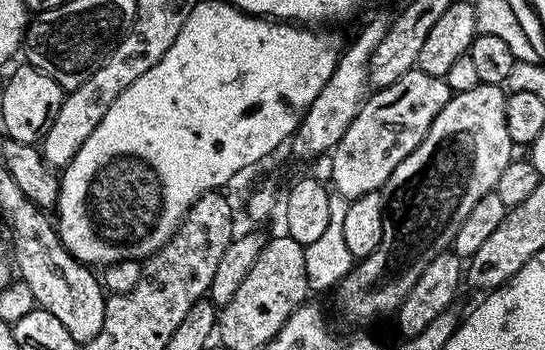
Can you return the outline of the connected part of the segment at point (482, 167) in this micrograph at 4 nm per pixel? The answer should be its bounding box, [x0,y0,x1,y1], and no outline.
[336,84,516,324]

